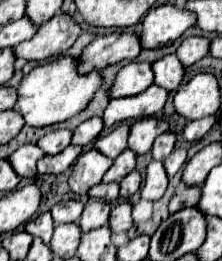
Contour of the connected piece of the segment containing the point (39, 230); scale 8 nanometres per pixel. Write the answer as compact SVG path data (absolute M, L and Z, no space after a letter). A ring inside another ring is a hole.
M46 211L46 213L42 213L42 215L34 217L34 219L30 219L24 229L28 233L32 233L34 237L40 237L44 243L50 243L52 231L54 231L54 221L52 221L50 211Z

